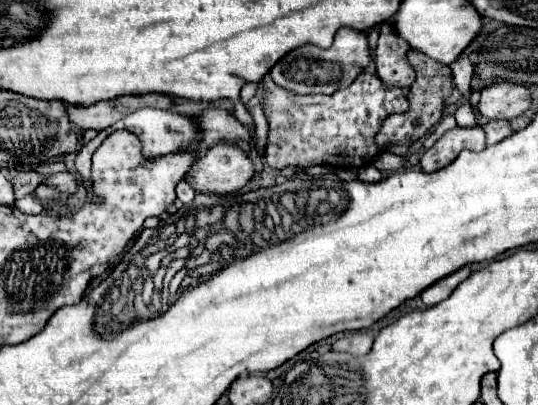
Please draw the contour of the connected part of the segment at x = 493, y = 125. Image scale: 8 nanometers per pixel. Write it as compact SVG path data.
M489 121L483 129L485 129L485 133L487 133L487 145L495 145L495 143L499 143L501 139L507 139L509 135L515 133L515 131L511 129L509 121Z

